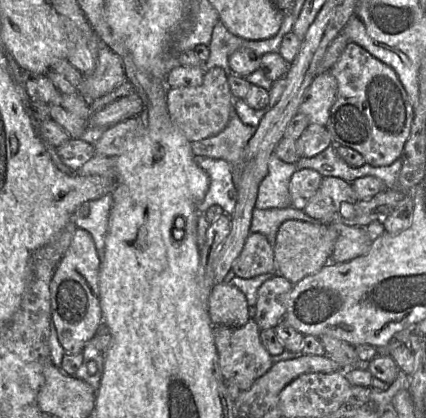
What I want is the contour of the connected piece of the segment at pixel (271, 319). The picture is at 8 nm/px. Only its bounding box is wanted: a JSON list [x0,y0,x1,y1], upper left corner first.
[252,275,292,331]

